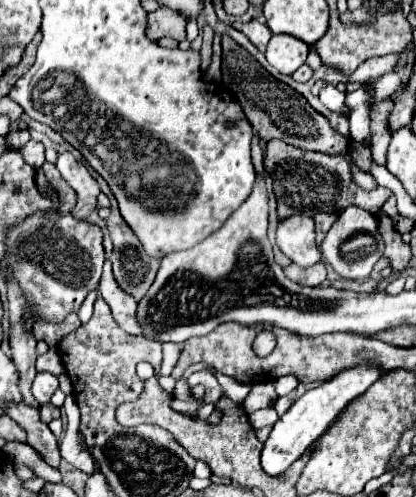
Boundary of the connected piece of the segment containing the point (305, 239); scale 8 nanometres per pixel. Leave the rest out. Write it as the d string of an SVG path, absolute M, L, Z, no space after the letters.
M295 214L279 222L277 246L297 266L311 266L321 260L315 242L315 222L305 214Z

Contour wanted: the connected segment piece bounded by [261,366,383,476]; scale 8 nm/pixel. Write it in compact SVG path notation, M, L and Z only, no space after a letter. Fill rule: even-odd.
M357 366L353 370L343 370L325 384L307 390L273 426L263 452L261 452L261 468L269 476L281 476L297 458L301 458L315 440L333 424L333 420L341 414L341 410L357 396L361 396L375 380L381 378L381 370L377 366Z

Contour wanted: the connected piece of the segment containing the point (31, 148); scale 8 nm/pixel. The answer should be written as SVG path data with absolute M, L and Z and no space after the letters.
M31 140L31 142L27 142L21 150L19 150L19 154L23 156L23 160L31 166L31 168L41 168L41 164L45 162L45 148L43 148L43 144L41 142L35 142L35 140Z

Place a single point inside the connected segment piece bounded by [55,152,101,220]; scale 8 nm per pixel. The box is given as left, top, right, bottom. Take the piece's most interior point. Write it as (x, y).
(87, 190)

